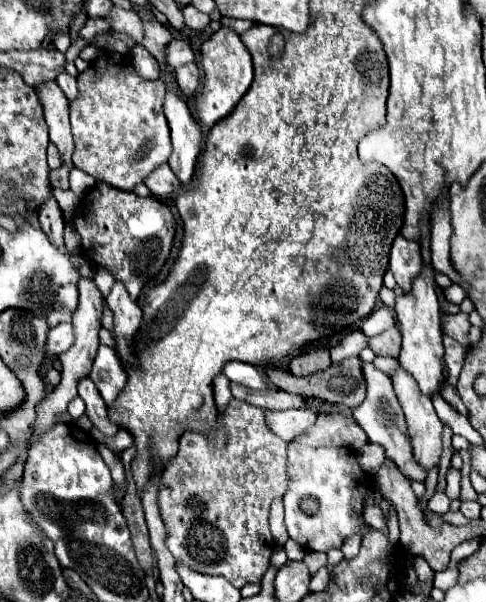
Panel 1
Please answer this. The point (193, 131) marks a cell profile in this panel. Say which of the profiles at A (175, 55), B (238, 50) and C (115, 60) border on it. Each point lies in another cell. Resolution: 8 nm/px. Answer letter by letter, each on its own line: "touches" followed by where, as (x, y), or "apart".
A: apart
B: touches (200, 124)
C: touches (168, 124)

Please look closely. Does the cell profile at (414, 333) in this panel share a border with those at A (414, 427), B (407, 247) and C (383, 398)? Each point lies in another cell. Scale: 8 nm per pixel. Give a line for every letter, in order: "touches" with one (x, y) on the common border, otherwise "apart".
A: touches (415, 381)
B: touches (414, 280)
C: apart

